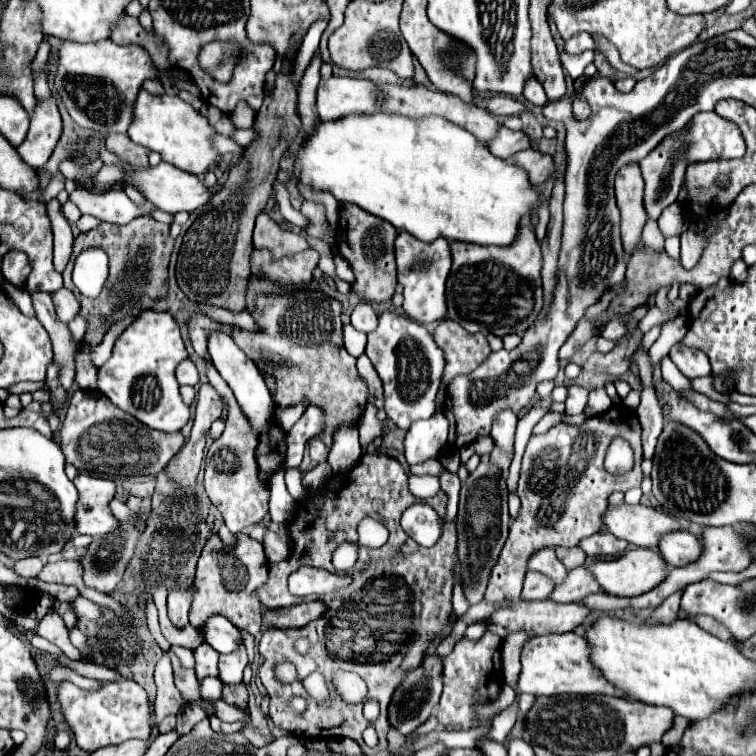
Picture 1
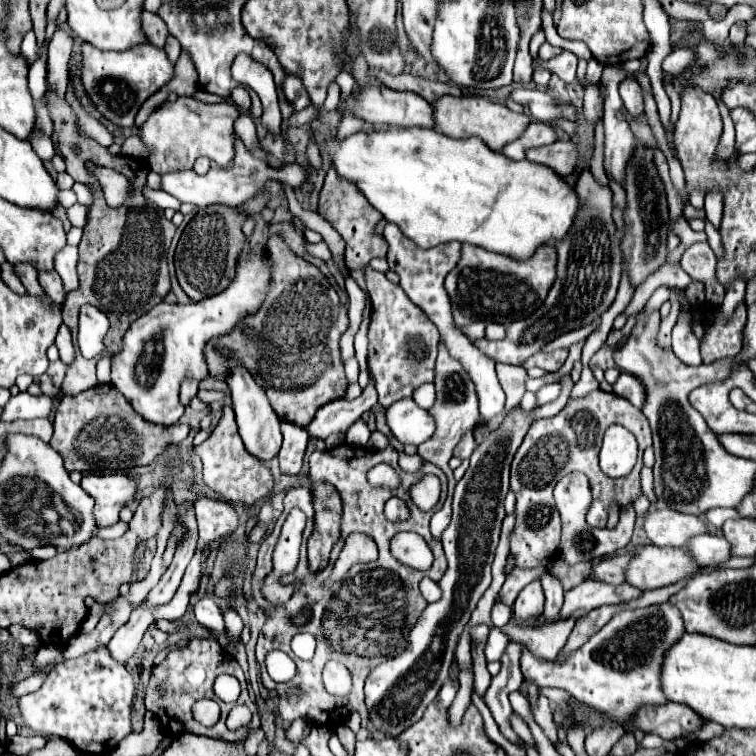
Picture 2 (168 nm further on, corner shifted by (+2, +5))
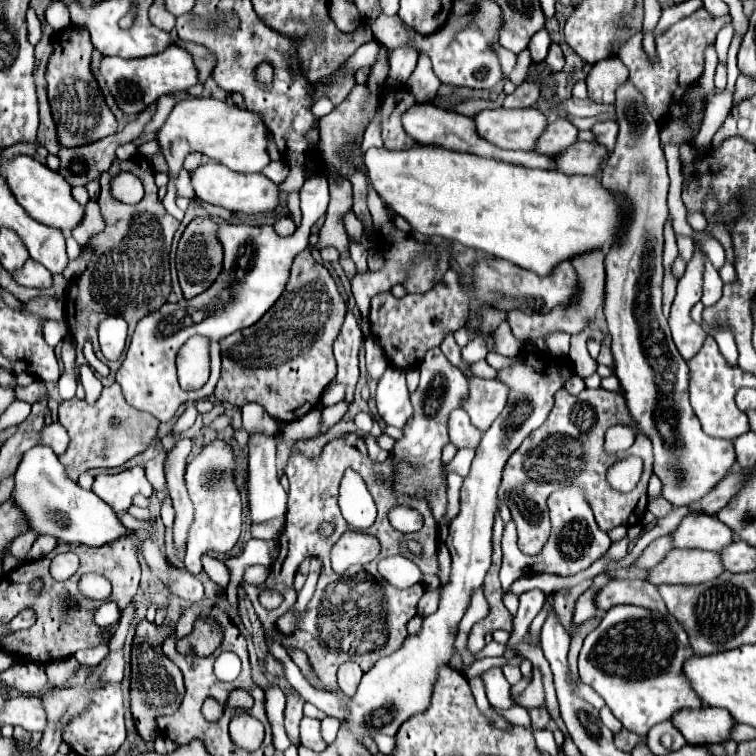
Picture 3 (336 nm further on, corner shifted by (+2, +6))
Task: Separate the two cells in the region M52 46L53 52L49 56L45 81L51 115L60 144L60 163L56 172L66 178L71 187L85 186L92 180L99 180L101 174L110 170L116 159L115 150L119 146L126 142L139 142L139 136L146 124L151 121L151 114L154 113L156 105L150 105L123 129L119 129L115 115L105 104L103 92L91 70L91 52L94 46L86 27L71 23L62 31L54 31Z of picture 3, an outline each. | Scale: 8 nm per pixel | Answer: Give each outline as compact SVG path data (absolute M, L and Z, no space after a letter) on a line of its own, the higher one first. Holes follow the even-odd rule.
M71 23L62 31L54 31L52 46L53 52L49 56L45 81L60 147L85 146L116 134L119 130L118 122L105 104L103 92L91 70L91 52L94 46L90 32L86 27Z
M150 105L150 107L138 113L132 121L129 121L123 129L119 129L116 134L112 134L107 138L102 138L93 144L87 144L79 147L59 147L59 167L56 172L63 178L66 178L66 182L71 187L85 186L92 180L99 180L101 174L110 170L113 162L116 159L115 150L126 142L139 142L139 136L146 127L146 124L151 121L151 114L154 113L156 105Z

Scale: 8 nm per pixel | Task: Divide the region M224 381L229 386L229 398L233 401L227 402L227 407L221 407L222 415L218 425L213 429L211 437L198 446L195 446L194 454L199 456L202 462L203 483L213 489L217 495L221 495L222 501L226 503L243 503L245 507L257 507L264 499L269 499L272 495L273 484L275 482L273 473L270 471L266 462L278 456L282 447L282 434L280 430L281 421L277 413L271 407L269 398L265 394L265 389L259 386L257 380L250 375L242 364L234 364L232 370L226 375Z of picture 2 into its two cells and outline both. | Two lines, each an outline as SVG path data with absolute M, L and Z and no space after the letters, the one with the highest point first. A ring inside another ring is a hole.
M234 364L224 381L229 386L229 398L233 412L235 412L238 433L250 454L255 455L262 462L268 462L278 456L282 447L281 421L271 407L265 389L259 386L257 380L250 375L242 364Z
M231 403L227 407L221 407L222 415L218 425L213 429L211 437L198 446L195 446L194 454L199 456L202 462L203 483L213 489L217 495L221 495L226 503L243 503L245 507L257 507L264 499L272 495L275 482L273 473L266 462L262 462L255 455L247 451L241 436L238 433L235 412Z

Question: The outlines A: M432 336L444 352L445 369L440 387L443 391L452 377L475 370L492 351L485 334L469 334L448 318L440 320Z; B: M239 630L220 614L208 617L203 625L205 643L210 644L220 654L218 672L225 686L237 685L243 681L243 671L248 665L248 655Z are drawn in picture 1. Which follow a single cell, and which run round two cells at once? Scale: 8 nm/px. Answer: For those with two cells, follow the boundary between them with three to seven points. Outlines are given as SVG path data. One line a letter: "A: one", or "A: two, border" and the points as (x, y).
A: one
B: two, border (240, 638), (233, 651), (220, 655)

